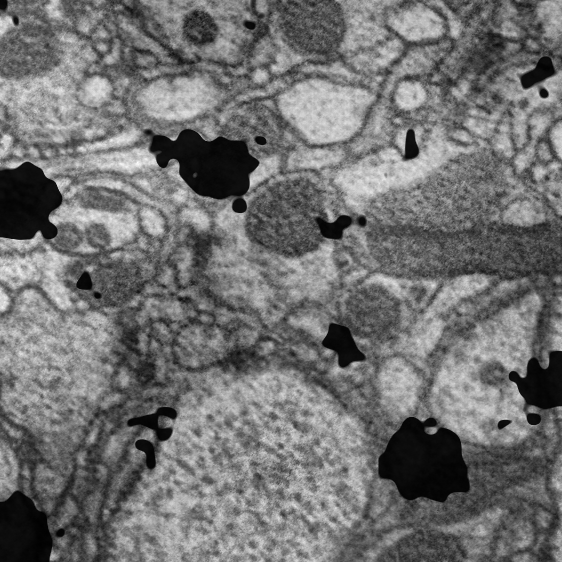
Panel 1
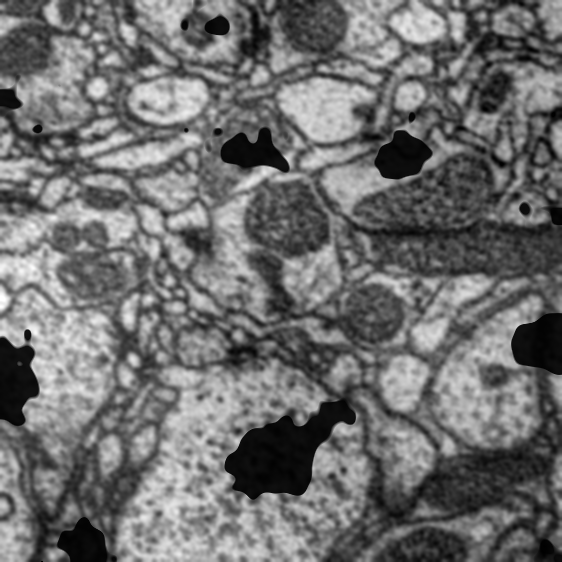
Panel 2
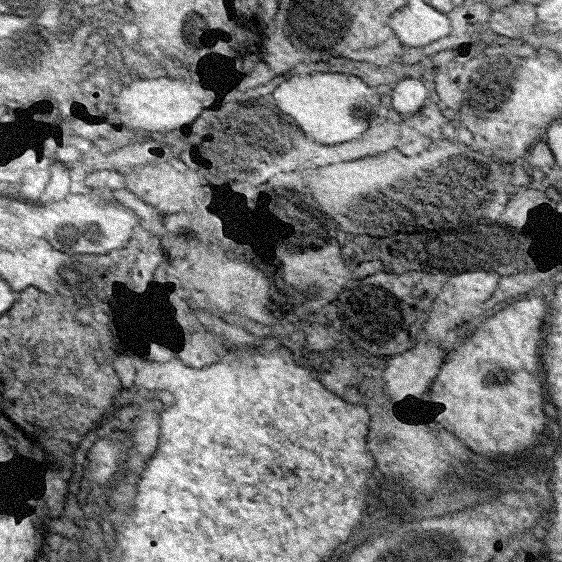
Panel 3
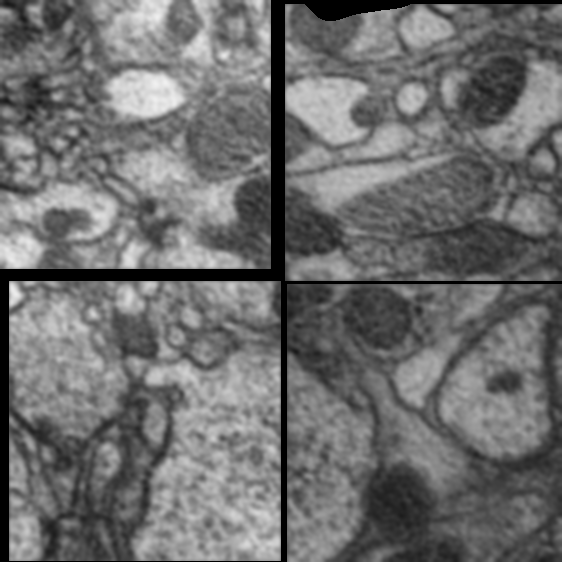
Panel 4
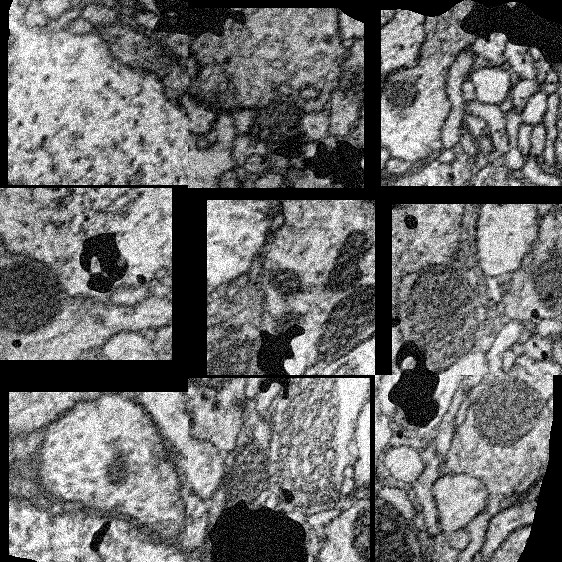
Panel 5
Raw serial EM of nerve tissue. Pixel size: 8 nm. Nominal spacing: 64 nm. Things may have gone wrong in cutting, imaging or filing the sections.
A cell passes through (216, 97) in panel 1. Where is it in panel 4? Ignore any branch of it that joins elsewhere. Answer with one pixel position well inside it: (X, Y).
(133, 95)

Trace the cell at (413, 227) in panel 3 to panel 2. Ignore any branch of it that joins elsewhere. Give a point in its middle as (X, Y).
(383, 191)

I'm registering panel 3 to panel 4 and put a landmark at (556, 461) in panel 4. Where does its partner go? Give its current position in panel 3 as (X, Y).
(550, 458)

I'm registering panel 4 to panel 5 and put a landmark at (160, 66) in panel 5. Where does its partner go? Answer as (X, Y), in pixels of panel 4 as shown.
(135, 474)

